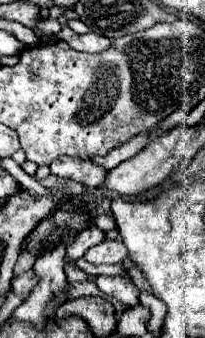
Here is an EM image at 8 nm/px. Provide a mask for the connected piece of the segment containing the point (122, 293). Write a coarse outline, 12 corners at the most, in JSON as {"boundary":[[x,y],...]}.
{"boundary":[[96,276],[96,286],[126,306],[140,304],[128,276]]}

